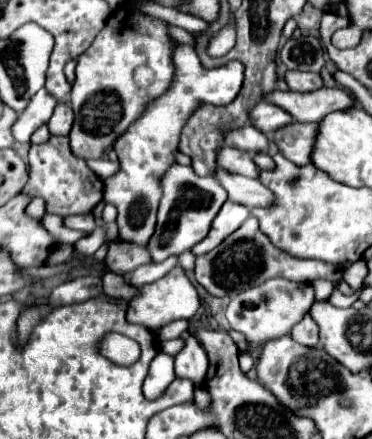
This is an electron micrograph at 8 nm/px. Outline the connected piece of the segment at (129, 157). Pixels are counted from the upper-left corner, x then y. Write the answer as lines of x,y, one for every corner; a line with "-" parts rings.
174,44
172,48
172,62
174,62
174,78
164,94
156,100
150,100
144,112
128,130
116,140
114,148
120,158
120,170
112,178
104,182
104,202
110,202
118,210
116,224
120,228
120,238
136,242
140,246
148,246
154,228
156,228
156,210
160,200
160,186
158,178
164,170
174,164
174,152
178,150
180,130
186,124
188,116
200,102
224,106
236,98
244,80
244,64
242,62
228,62
220,68
206,70
200,66
200,60
192,46

